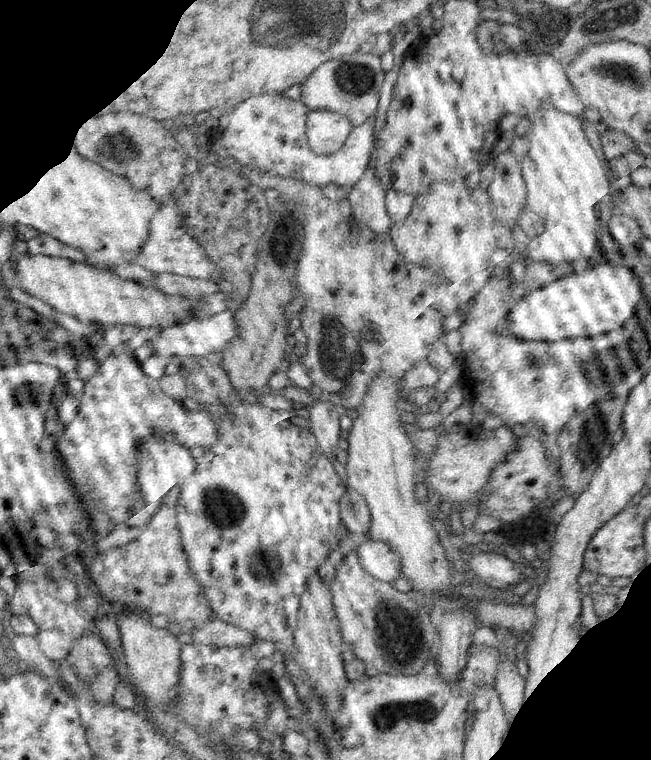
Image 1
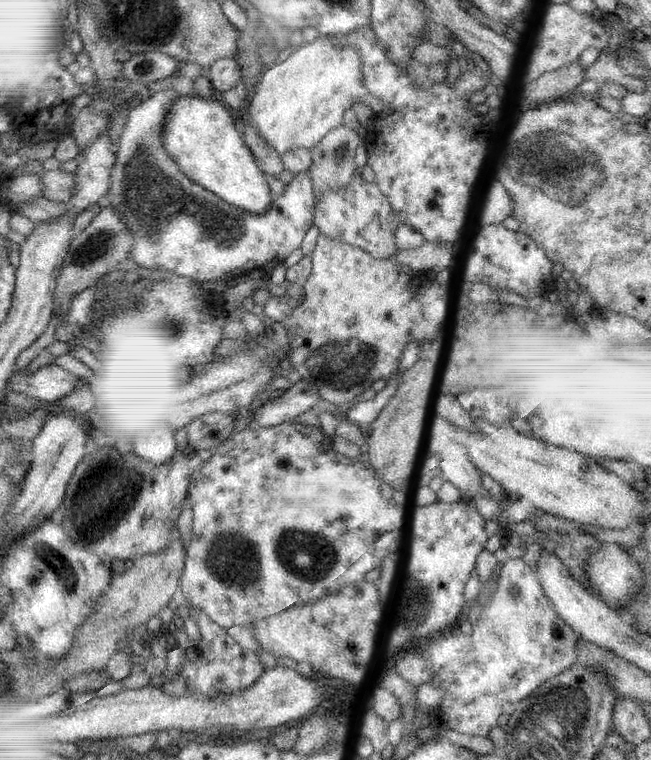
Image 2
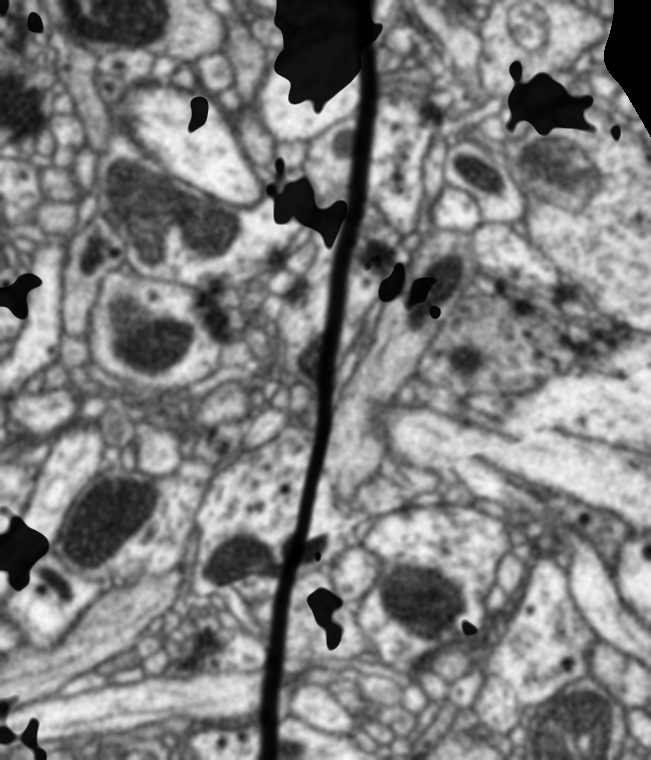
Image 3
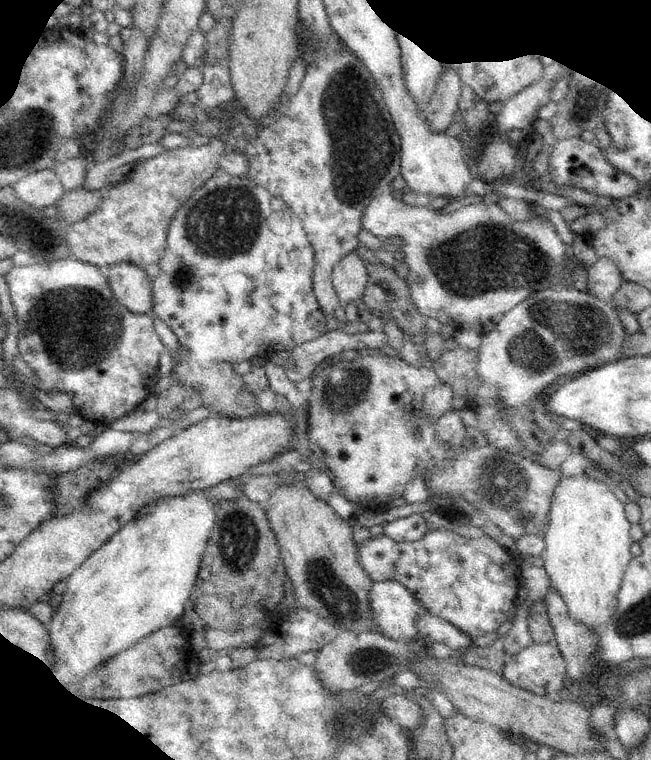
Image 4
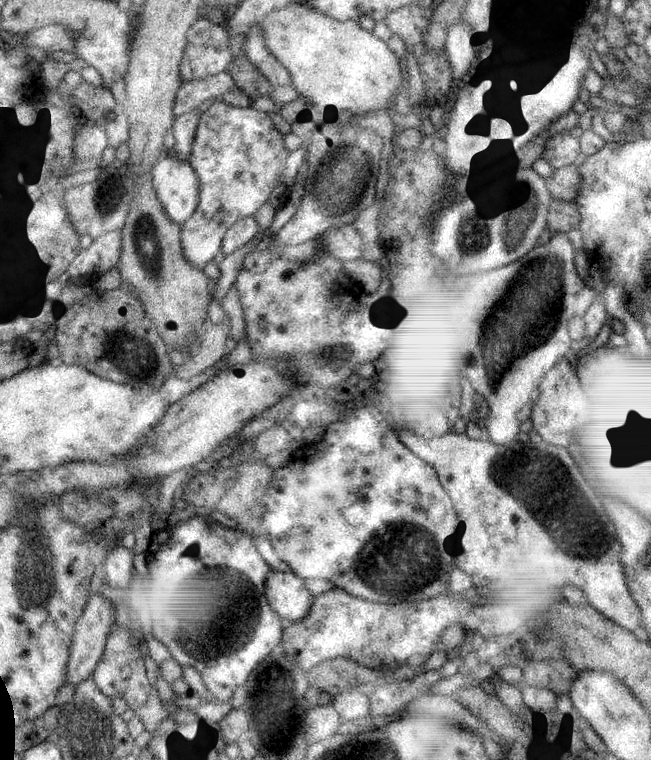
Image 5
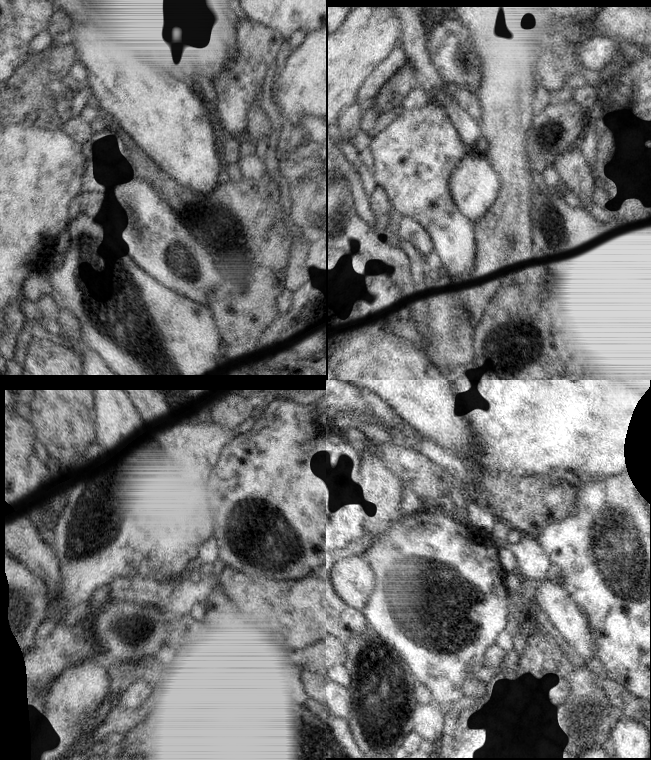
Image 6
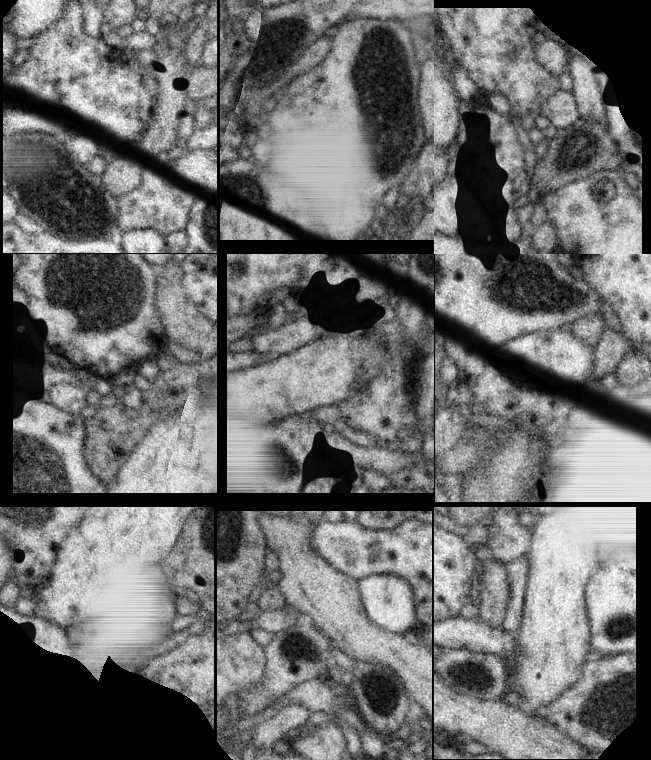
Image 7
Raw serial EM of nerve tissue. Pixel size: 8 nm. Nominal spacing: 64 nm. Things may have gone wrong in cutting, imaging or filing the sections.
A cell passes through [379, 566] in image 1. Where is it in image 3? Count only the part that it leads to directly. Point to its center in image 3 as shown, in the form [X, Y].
[158, 450]

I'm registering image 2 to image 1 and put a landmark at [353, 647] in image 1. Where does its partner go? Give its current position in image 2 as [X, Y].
[129, 547]

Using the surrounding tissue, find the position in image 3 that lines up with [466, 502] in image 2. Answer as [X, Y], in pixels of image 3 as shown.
[485, 503]

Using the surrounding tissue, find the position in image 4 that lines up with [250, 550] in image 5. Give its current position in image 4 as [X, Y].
[149, 336]

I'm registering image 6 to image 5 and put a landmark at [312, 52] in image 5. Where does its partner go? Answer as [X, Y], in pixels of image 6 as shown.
[345, 64]

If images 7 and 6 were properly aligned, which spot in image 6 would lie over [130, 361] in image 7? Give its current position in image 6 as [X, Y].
[455, 533]

